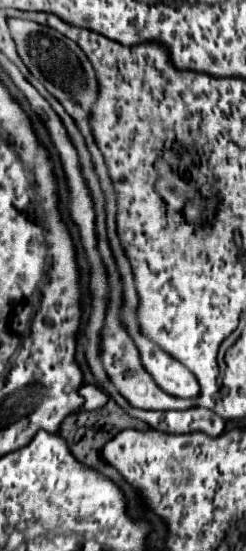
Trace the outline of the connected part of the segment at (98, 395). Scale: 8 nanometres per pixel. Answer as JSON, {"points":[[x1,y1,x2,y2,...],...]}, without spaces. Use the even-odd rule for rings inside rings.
{"points":[[83,386,79,390,79,396,85,400,81,410,97,410,97,408,101,408,109,400,107,394,103,394,97,386]]}

